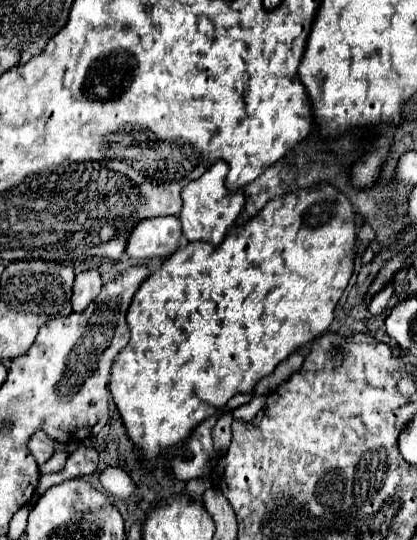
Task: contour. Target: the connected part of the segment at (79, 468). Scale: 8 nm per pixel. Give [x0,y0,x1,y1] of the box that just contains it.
[37,447,99,493]

